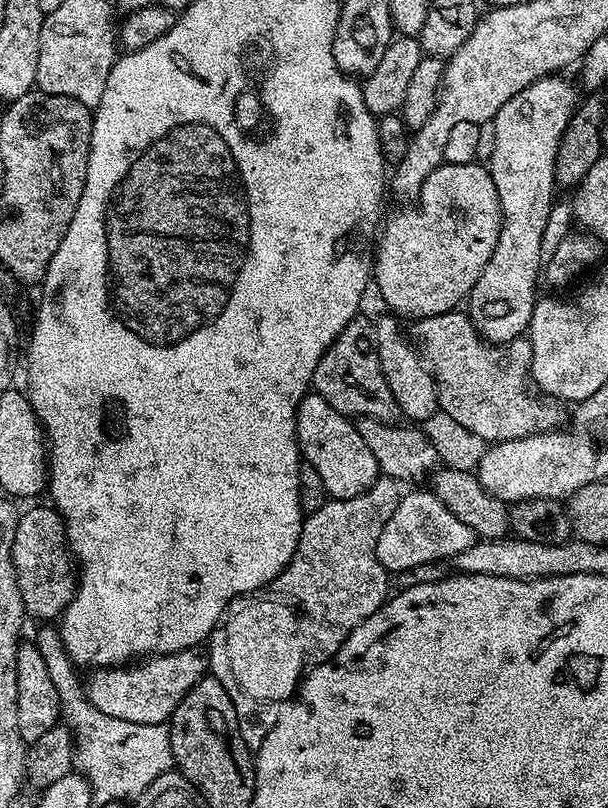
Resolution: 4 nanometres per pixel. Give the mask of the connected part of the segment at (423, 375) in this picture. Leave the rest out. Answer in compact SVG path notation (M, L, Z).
M387 314L387 315L388 316L382 317L381 320L377 319L375 321L376 349L378 350L378 362L382 366L382 374L386 378L386 386L390 386L390 394L394 394L394 402L396 403L397 406L400 407L400 416L401 417L406 418L406 416L409 416L409 418L412 419L409 421L412 421L412 422L420 422L420 421L416 421L416 420L428 420L431 418L432 415L434 415L434 414L437 415L437 412L438 412L438 394L436 393L436 380L434 379L434 377L432 377L431 371L430 371L427 363L425 363L425 361L422 359L421 353L419 351L417 351L417 349L416 349L416 352L414 349L412 349L413 341L411 339L409 339L409 337L406 335L406 332L405 332L406 337L404 337L404 332L402 329L400 329L401 321L399 319L397 319L397 317L395 315L392 315L392 314Z

